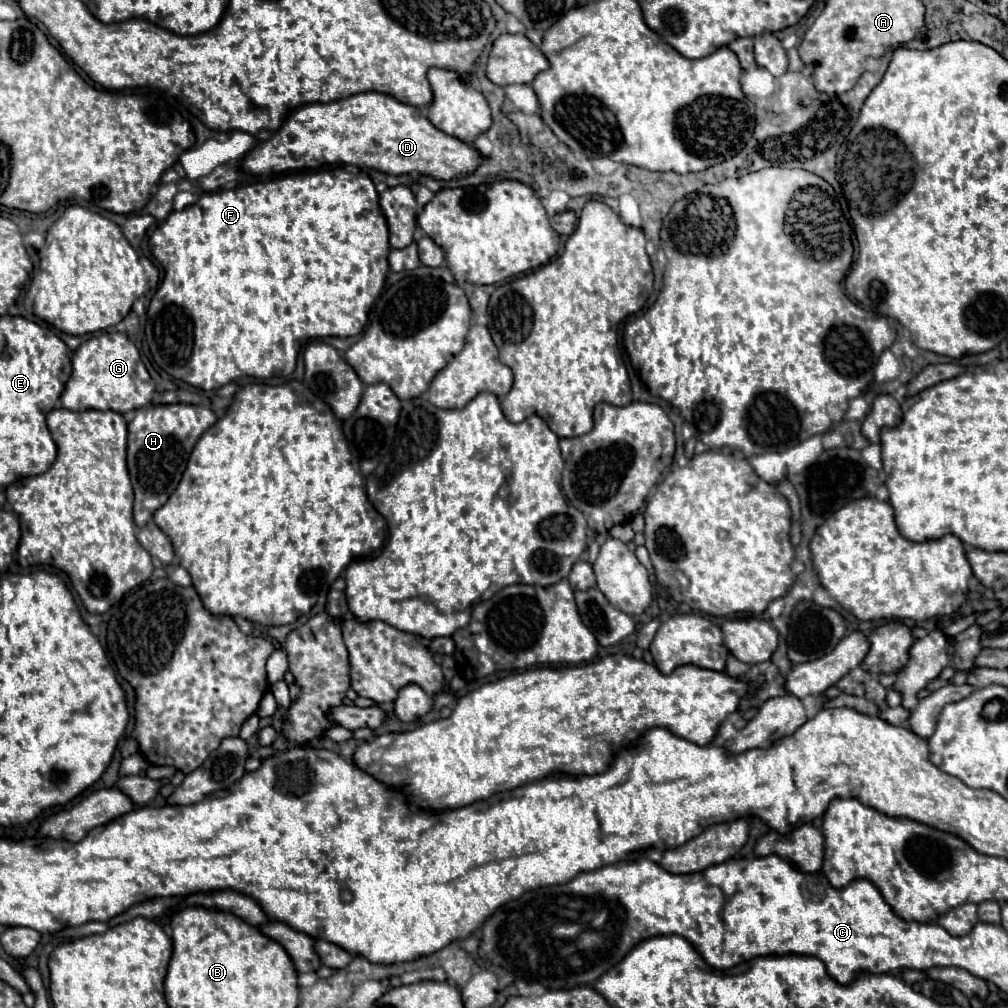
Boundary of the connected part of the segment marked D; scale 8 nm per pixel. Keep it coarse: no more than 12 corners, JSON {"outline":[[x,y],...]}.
{"outline":[[361,92],[295,110],[243,158],[267,176],[341,162],[435,180],[483,154],[421,108]]}

